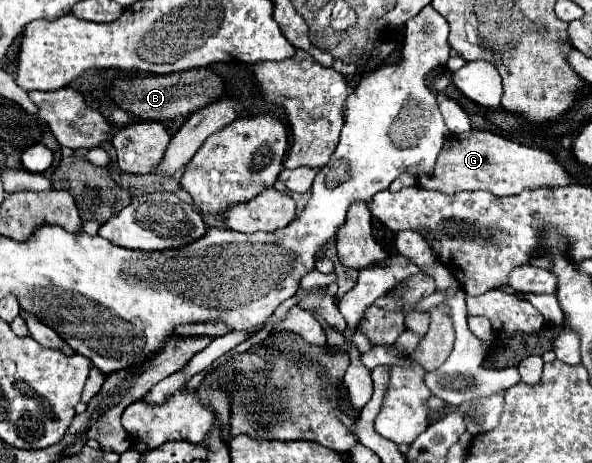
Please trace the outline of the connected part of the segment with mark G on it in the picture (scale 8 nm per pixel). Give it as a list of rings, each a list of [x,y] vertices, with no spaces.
[[[469,130],[465,134],[451,134],[445,140],[433,174],[419,176],[417,184],[425,190],[439,190],[443,194],[455,194],[463,190],[487,190],[495,196],[513,196],[521,194],[523,190],[541,186],[565,186],[571,184],[571,178],[545,150],[517,144],[493,132]]]

